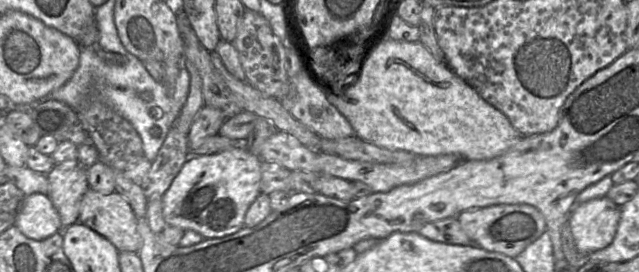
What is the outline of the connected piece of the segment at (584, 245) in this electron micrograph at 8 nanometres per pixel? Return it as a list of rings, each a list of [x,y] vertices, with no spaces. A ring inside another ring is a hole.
[[[607,196],[575,206],[567,223],[577,251],[589,255],[607,247],[615,237],[619,220],[620,207]]]

